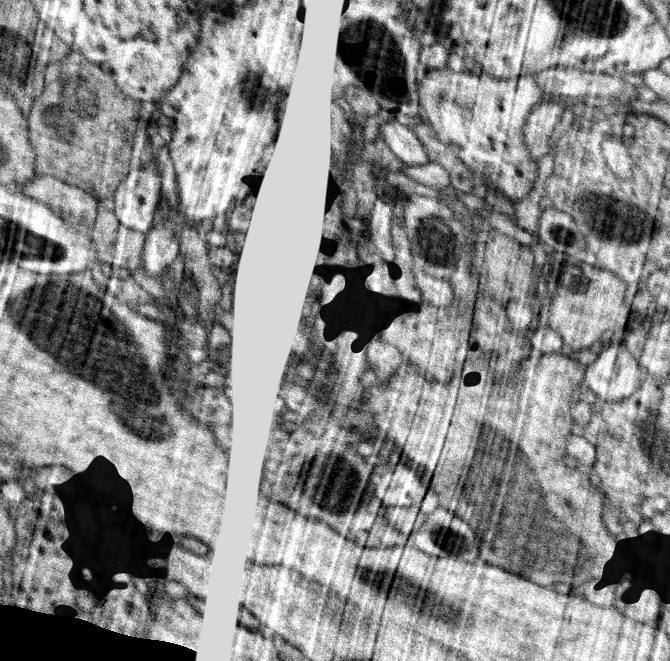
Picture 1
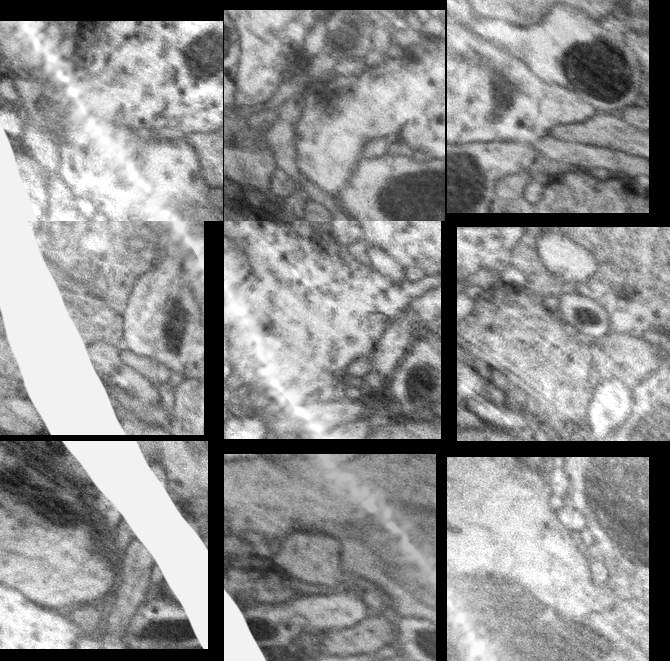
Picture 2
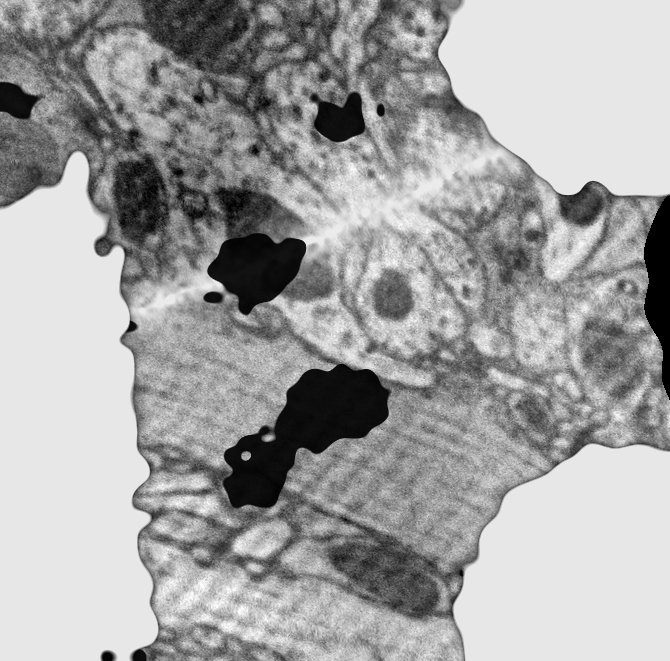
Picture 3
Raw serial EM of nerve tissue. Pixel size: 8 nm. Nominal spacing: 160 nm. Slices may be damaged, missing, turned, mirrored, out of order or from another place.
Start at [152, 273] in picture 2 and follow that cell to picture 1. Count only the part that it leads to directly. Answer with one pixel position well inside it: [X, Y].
[135, 202]

